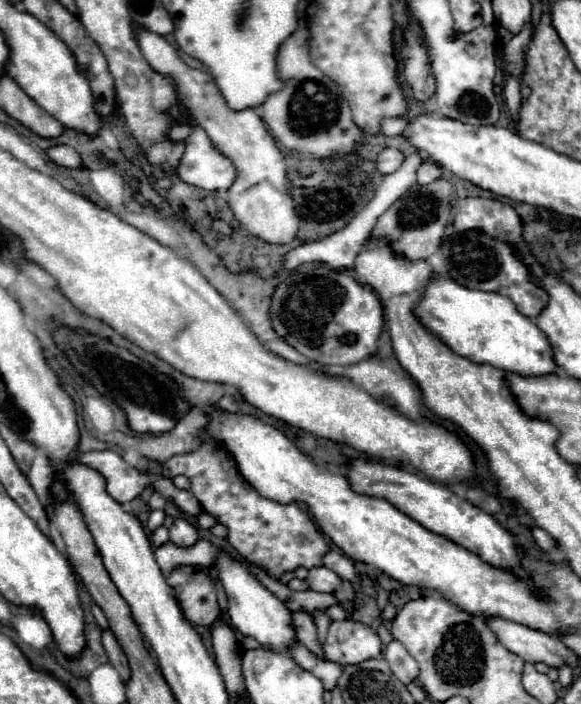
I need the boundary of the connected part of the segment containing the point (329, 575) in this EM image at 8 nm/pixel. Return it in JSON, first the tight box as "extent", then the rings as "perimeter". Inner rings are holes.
{"extent":[306,567,340,593],"perimeter":[[[314,567],[312,571],[308,571],[306,583],[314,591],[332,593],[332,591],[336,591],[340,587],[340,577],[334,571],[328,571],[326,567]]]}

